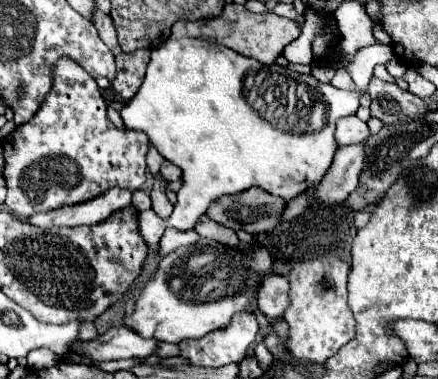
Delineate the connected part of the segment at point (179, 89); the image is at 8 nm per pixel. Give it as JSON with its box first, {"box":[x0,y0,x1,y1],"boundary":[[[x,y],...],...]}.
{"box":[121,39,391,231],"boundary":[[[171,39],[151,51],[143,85],[123,107],[121,117],[127,129],[145,133],[165,159],[183,169],[185,183],[177,193],[177,205],[167,225],[179,231],[193,229],[197,219],[207,213],[215,199],[241,193],[253,185],[289,201],[319,183],[327,173],[337,149],[333,139],[335,121],[339,117],[357,113],[359,99],[367,91],[373,77],[373,67],[391,59],[391,47],[381,43],[357,51],[353,59],[353,69],[357,69],[357,91],[345,91],[319,83],[313,75],[301,75],[281,65],[267,67],[257,59],[245,57],[229,47],[221,47],[205,39]]]}

